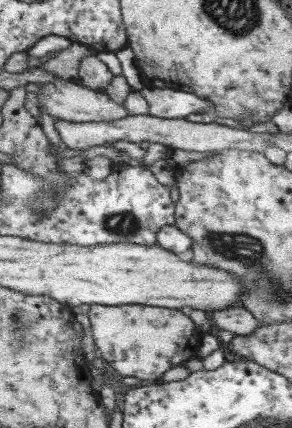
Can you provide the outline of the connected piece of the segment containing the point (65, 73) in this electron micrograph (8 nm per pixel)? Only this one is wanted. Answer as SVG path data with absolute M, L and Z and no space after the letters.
M73 41L67 50L61 50L57 56L39 64L43 70L57 75L60 79L77 80L79 65L82 58L97 54L87 45Z

